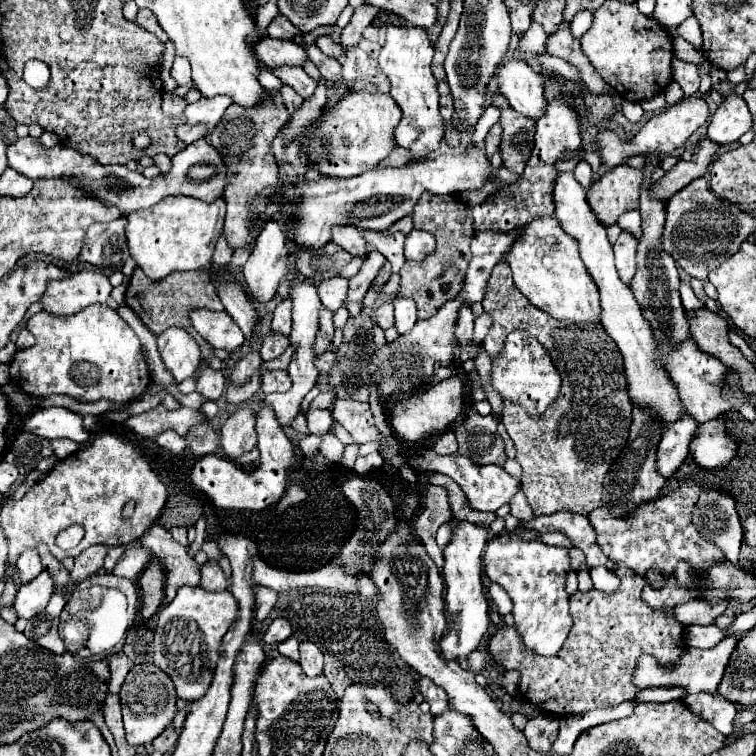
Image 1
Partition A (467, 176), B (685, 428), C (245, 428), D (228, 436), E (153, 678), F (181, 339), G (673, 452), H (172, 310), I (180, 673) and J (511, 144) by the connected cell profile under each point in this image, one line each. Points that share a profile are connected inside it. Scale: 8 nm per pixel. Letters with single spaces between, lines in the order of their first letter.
A
B G
C D
E
F
H
I
J

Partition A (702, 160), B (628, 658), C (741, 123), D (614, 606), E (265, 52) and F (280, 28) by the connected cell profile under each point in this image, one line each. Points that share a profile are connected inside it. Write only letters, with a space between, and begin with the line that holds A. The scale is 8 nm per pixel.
A
B D
C
E
F

